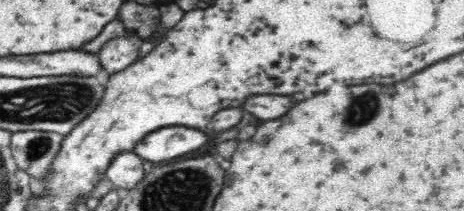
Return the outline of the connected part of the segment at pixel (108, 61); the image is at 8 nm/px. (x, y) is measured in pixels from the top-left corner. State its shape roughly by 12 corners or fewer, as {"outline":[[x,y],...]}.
{"outline":[[129,32],[97,53],[100,68],[114,75],[138,61],[142,39]]}

